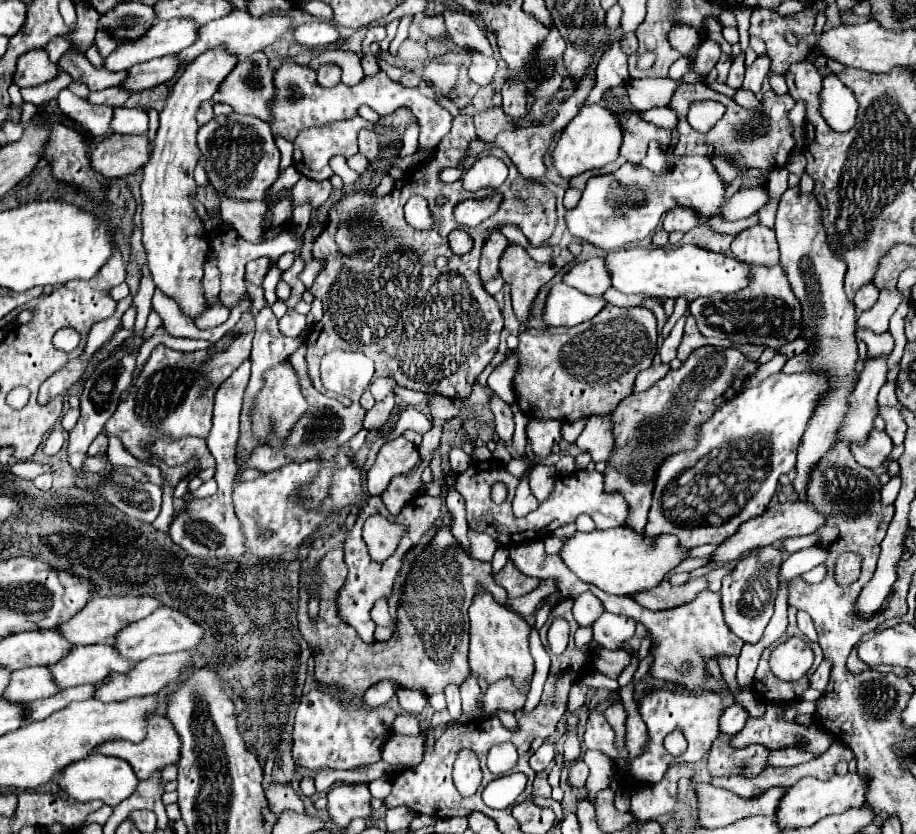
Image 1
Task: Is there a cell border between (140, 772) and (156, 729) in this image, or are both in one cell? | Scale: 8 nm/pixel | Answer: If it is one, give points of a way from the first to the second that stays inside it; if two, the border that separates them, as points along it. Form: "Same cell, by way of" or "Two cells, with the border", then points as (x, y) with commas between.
Same cell, by way of (142, 773)

